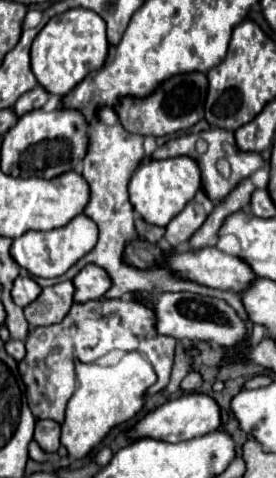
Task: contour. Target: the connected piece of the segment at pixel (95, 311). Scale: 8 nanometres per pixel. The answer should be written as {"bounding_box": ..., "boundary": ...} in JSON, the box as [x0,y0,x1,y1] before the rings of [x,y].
{"bounding_box":[24,297,176,423],"boundary":[[[102,297],[86,303],[74,303],[66,319],[62,319],[60,323],[48,327],[36,327],[26,339],[26,357],[24,357],[28,365],[34,365],[34,379],[38,383],[38,391],[28,391],[28,405],[34,417],[54,419],[62,423],[66,403],[76,387],[76,361],[94,363],[112,349],[142,353],[152,363],[158,375],[158,381],[146,391],[146,395],[162,391],[170,381],[176,339],[158,335],[154,323],[156,323],[154,313],[140,301]]]}

